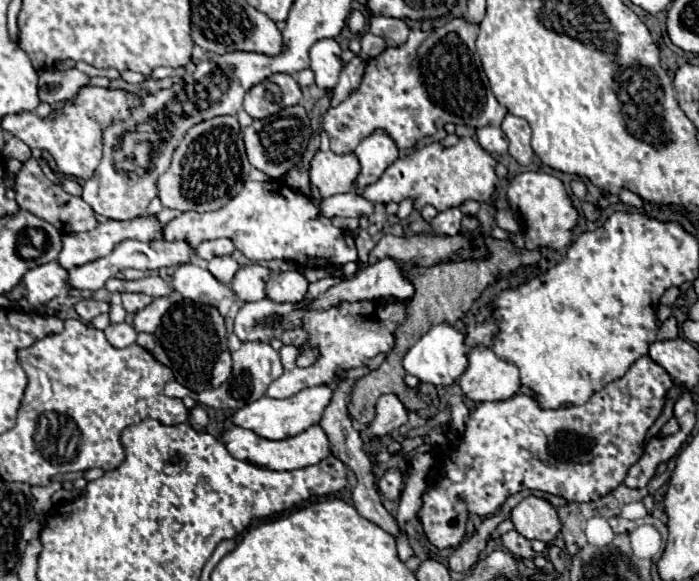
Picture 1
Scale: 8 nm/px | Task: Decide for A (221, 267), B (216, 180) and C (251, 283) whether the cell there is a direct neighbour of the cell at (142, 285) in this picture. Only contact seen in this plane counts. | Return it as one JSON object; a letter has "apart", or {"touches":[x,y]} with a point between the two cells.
{"A":"apart","B":"apart","C":"apart"}

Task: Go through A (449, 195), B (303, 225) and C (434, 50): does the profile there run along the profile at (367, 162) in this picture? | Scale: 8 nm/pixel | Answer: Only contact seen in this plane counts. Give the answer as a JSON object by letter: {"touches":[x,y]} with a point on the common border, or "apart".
{"A":{"touches":[380,176]},"B":"apart","C":{"touches":[374,132]}}

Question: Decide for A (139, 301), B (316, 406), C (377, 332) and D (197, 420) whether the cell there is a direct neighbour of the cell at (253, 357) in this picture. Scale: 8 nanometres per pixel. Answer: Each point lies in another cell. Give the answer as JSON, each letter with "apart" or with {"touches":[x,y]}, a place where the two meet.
{"A":"apart","B":{"touches":[247,403]},"C":{"touches":[279,375]},"D":{"touches":[205,406]}}

